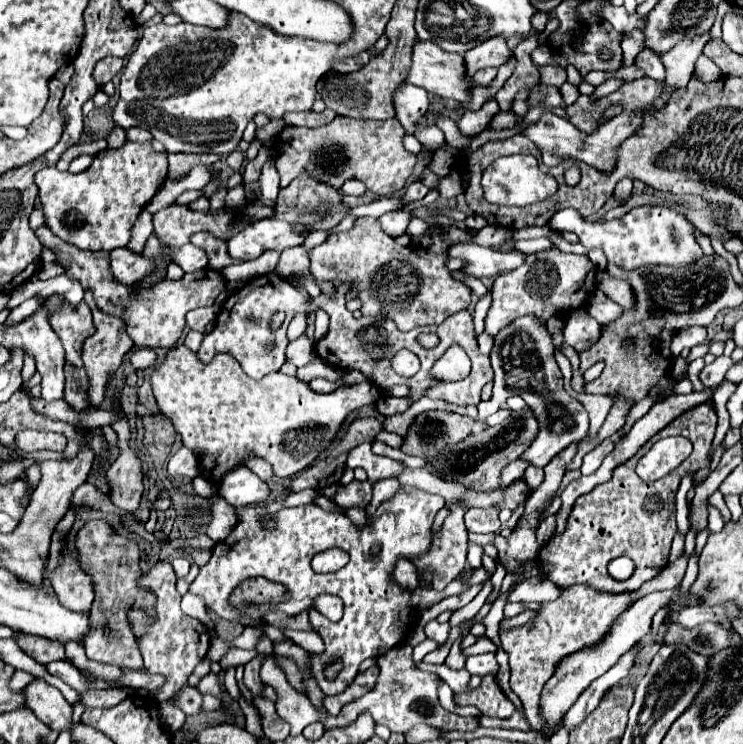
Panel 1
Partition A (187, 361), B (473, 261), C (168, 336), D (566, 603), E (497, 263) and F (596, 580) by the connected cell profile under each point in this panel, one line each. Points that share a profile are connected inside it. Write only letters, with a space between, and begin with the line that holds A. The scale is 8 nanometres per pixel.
A
B E
C
D
F

